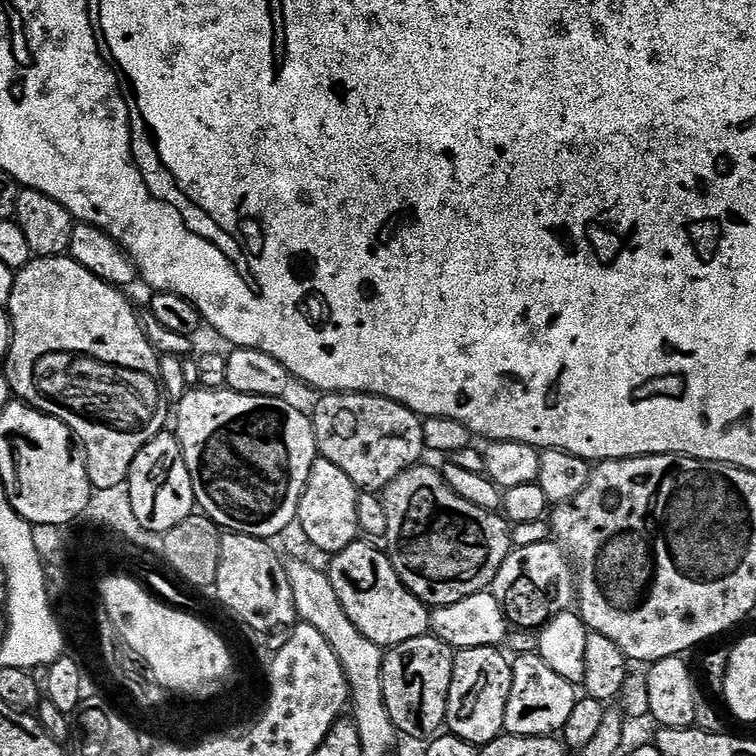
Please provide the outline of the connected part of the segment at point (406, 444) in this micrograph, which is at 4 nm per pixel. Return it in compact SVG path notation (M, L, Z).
M353 392L351 394L324 394L319 397L316 409L311 409L312 429L316 435L316 451L323 459L334 462L338 470L346 470L346 478L356 483L357 489L366 492L383 493L385 486L398 474L421 463L420 455L425 455L422 426L424 420L411 412L404 404L394 402L385 396L375 396L373 392Z

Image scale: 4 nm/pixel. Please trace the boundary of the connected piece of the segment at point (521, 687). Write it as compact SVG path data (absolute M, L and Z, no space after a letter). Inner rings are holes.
M539 654L517 655L511 661L512 685L506 702L504 732L510 736L556 736L563 733L578 699L577 685L554 674Z

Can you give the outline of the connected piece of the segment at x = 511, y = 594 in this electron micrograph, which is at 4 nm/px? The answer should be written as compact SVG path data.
M556 542L513 547L506 562L502 562L502 570L498 570L490 591L500 601L508 624L517 629L539 630L559 612L569 611L576 600L574 572L569 557Z

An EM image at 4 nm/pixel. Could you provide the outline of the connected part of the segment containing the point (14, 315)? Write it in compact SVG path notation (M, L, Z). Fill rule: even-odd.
M67 254L63 256L41 256L33 258L27 266L16 272L14 290L6 305L8 316L12 319L12 345L8 351L8 363L6 365L6 375L8 384L12 387L12 395L17 400L23 400L31 408L37 408L38 411L44 412L48 416L58 418L71 430L84 453L84 461L88 464L88 477L95 490L107 490L127 481L134 458L153 438L165 431L167 424L164 423L167 420L169 423L170 420L170 404L166 399L160 381L160 356L144 332L141 317L136 317L131 302L124 295L125 293L121 289L102 282L102 278L90 274L90 270L86 270L86 266L78 266L78 262L74 262L72 257Z

